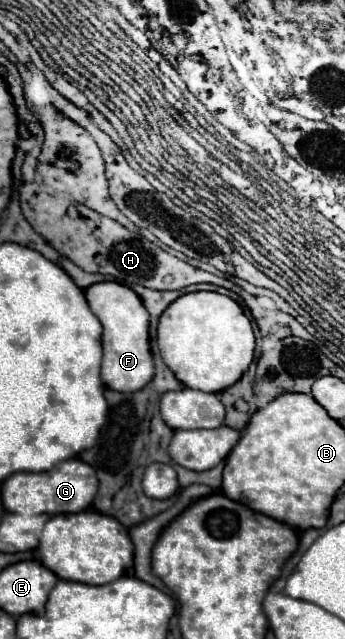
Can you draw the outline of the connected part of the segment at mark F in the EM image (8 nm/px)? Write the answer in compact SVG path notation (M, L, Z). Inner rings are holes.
M116 281L94 283L84 289L86 301L92 313L102 323L102 381L114 391L138 391L154 377L154 363L150 355L150 337L148 337L148 311L144 309L140 297L126 285Z

